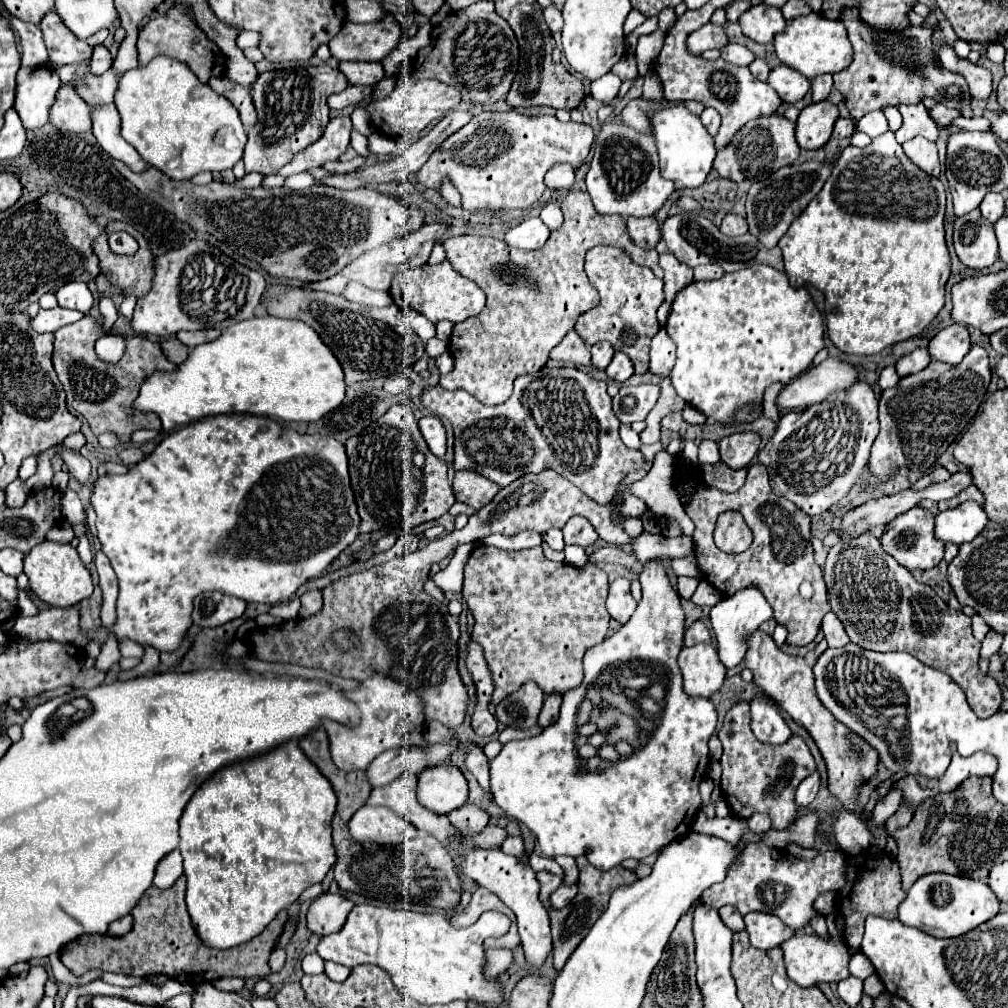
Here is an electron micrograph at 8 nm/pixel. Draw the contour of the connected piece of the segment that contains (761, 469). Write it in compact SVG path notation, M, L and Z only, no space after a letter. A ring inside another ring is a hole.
M755 463L749 467L745 485L735 493L723 493L715 487L707 487L699 479L697 471L681 471L681 481L687 477L697 489L685 511L695 523L695 557L703 577L725 597L731 597L739 589L747 587L761 589L761 593L773 607L775 621L787 627L787 645L809 645L819 633L823 615L831 611L823 571L819 565L815 565L813 559L813 547L809 541L809 515L797 509L791 501L777 497L771 491L767 467L763 463ZM729 509L735 509L743 515L755 537L751 547L739 555L727 555L713 543L715 521L723 511Z

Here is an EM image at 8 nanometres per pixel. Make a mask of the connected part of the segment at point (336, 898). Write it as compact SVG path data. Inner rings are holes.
M323 893L311 903L307 911L307 927L321 937L335 933L345 925L351 909L353 909L353 901L341 895Z

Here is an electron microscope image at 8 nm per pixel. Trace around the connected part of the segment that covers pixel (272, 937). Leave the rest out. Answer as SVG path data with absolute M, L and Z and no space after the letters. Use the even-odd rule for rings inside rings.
M183 875L177 879L173 887L165 891L157 889L155 885L149 887L147 893L141 897L139 905L131 911L131 915L135 919L135 925L121 939L113 939L111 935L83 935L71 941L69 945L65 945L61 951L63 965L75 975L83 975L91 967L99 967L109 973L123 973L123 975L137 975L137 977L165 975L179 983L191 983L191 985L201 985L221 977L239 977L239 979L261 977L263 979L271 973L269 955L277 945L277 939L283 933L287 923L287 911L283 909L265 927L261 935L257 935L253 941L239 945L237 953L235 949L219 951L219 949L207 947L191 925L191 917L185 907ZM235 955L237 955L237 965L235 965Z

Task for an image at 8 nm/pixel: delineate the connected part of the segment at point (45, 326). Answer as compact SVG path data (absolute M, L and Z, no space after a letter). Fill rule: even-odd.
M55 307L55 309L41 309L39 315L31 321L33 329L37 333L55 333L59 327L75 323L77 319L81 319L83 313L73 311L73 309L63 309L63 307Z

